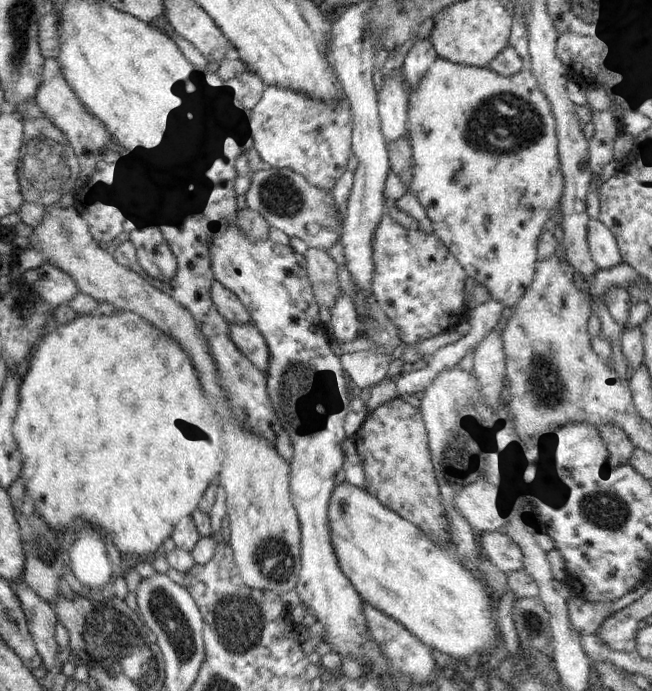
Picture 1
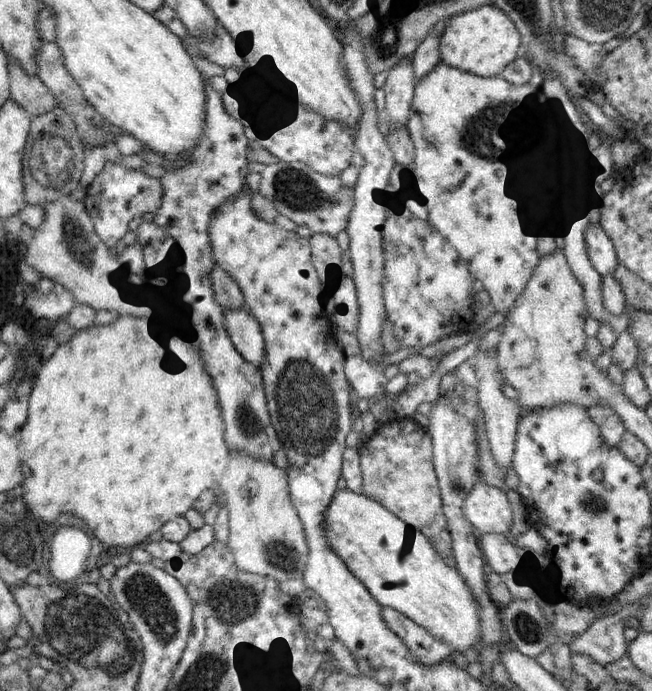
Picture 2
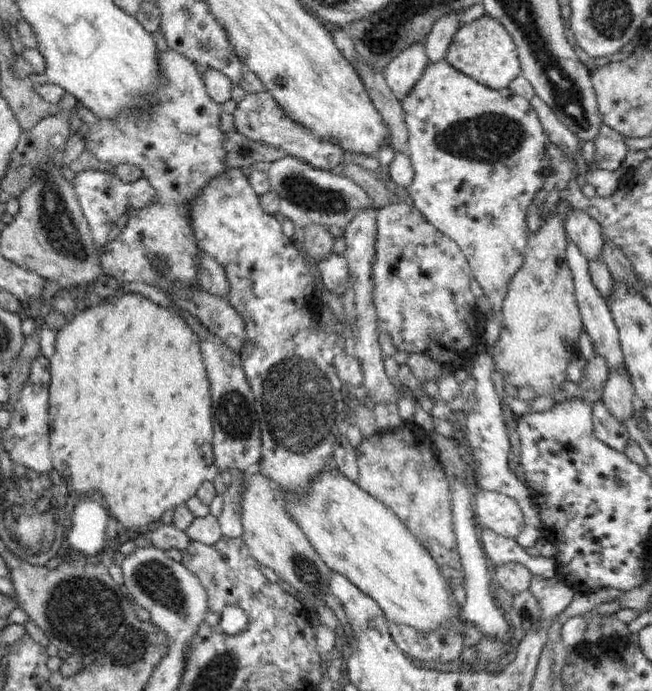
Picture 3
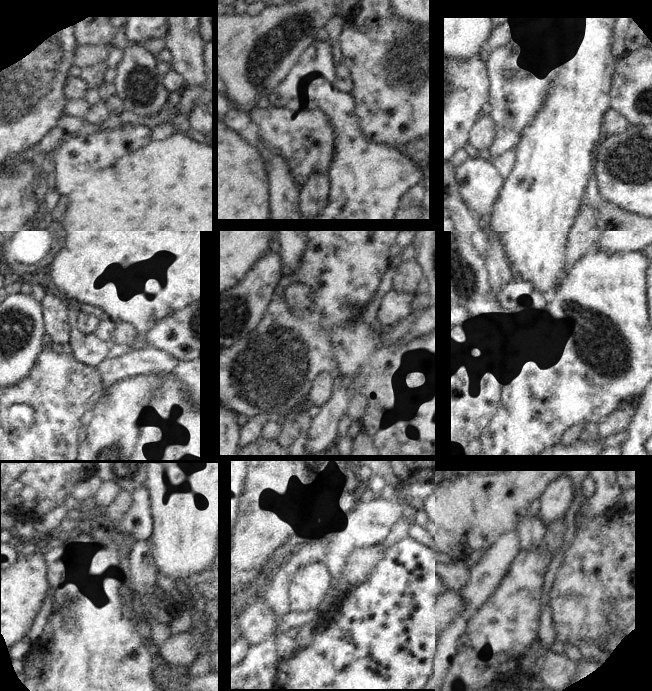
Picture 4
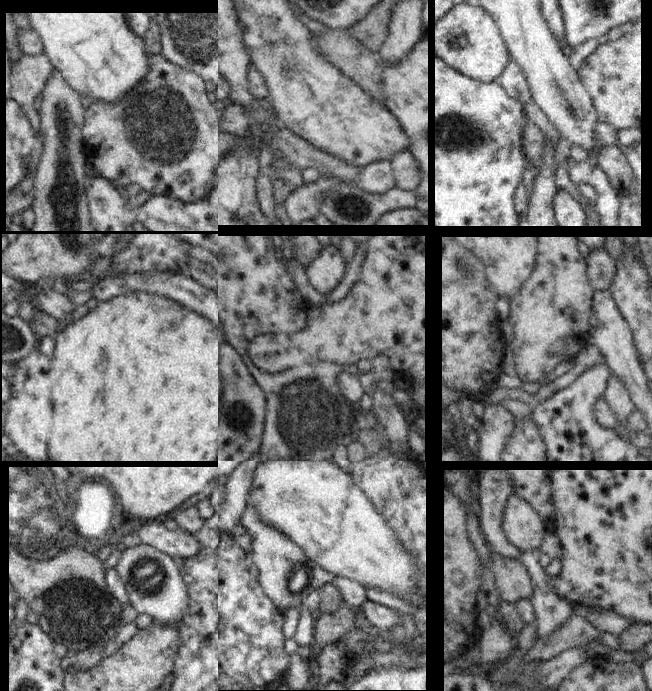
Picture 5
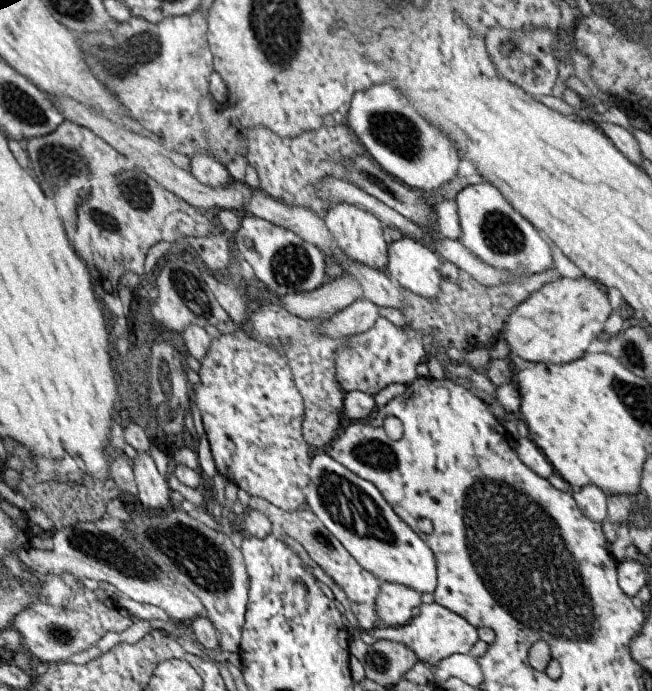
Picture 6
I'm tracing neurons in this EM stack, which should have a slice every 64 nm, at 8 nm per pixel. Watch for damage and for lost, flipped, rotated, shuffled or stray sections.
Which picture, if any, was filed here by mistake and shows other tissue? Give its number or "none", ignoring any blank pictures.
6

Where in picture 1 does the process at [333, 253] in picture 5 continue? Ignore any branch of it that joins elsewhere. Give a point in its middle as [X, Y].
[344, 322]

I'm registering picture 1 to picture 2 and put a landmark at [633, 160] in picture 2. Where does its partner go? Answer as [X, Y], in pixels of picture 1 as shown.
[629, 149]

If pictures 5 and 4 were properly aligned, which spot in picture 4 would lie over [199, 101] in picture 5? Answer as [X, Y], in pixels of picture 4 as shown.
[467, 107]

